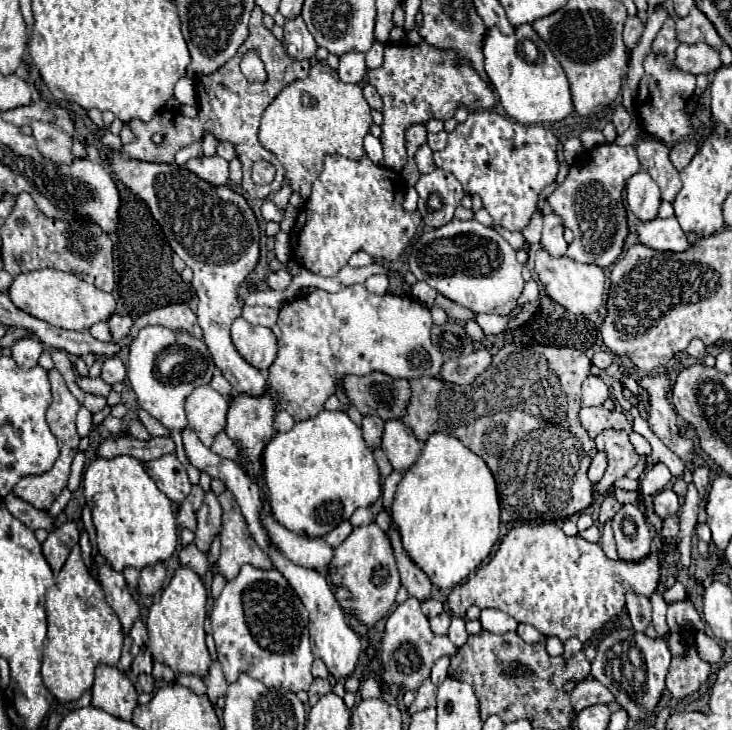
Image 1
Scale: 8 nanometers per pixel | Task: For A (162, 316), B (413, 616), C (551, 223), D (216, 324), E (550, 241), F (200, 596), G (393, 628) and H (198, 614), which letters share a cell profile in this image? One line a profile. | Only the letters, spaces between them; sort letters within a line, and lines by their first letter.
A
B G
C E
D
F H

